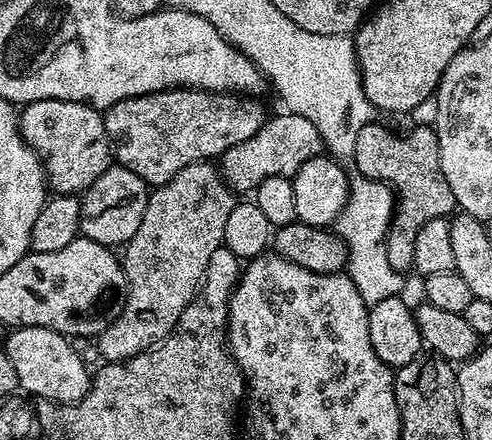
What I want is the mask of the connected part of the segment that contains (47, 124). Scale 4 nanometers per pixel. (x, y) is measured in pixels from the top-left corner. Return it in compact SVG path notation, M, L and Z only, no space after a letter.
M37 100L21 109L18 129L26 139L27 146L36 153L46 172L46 183L58 194L81 194L112 167L112 149L106 133L106 121L103 113L80 102L67 100Z

